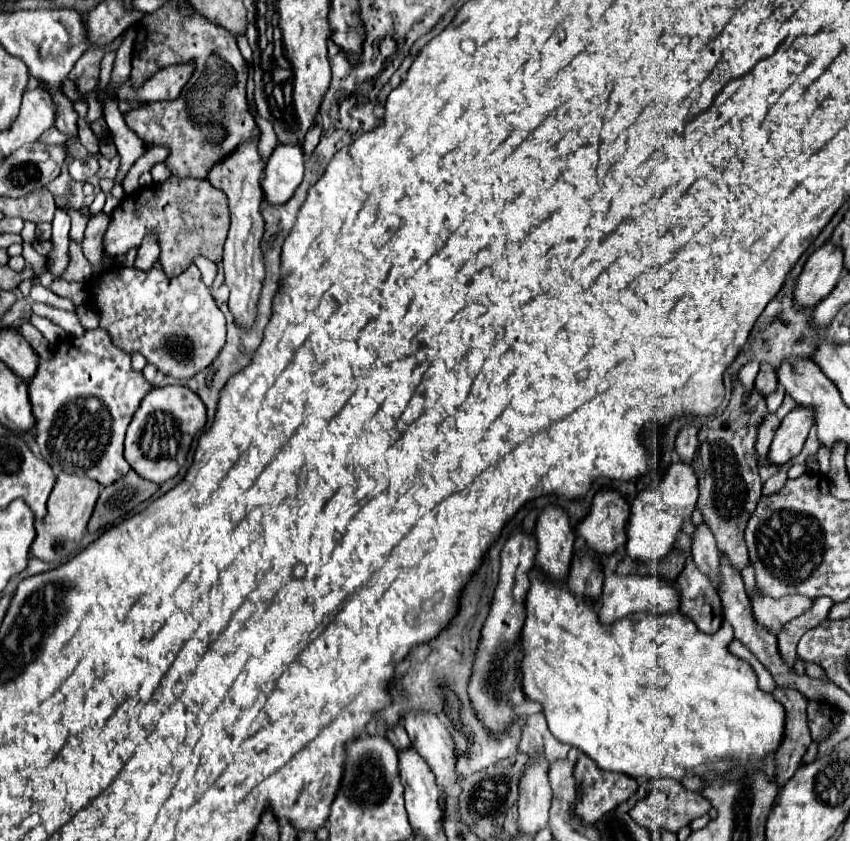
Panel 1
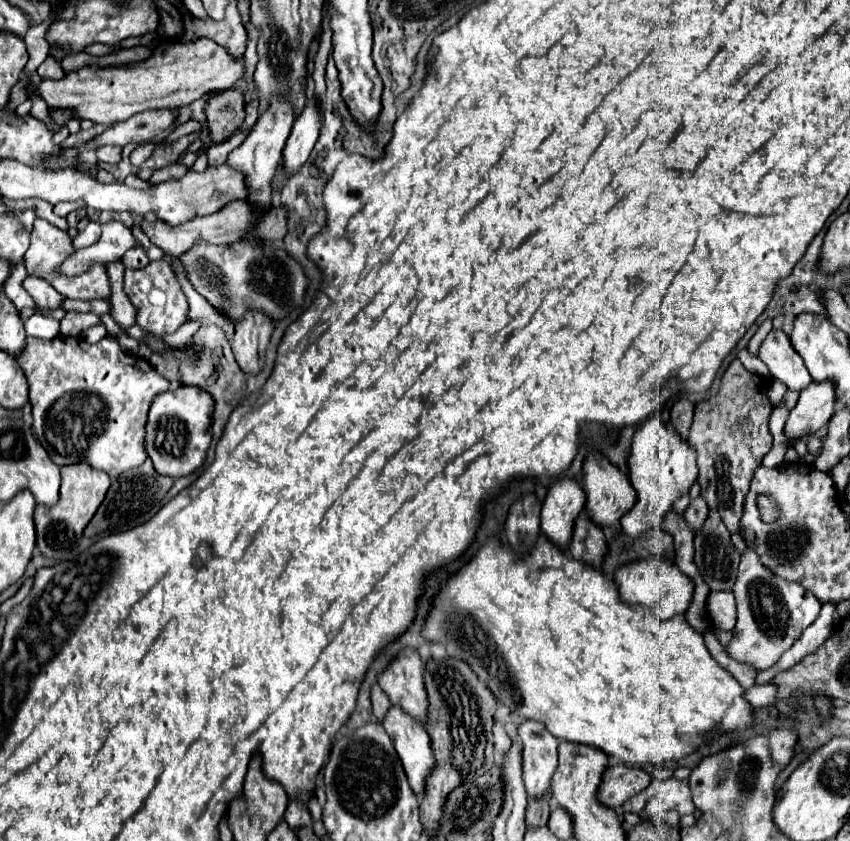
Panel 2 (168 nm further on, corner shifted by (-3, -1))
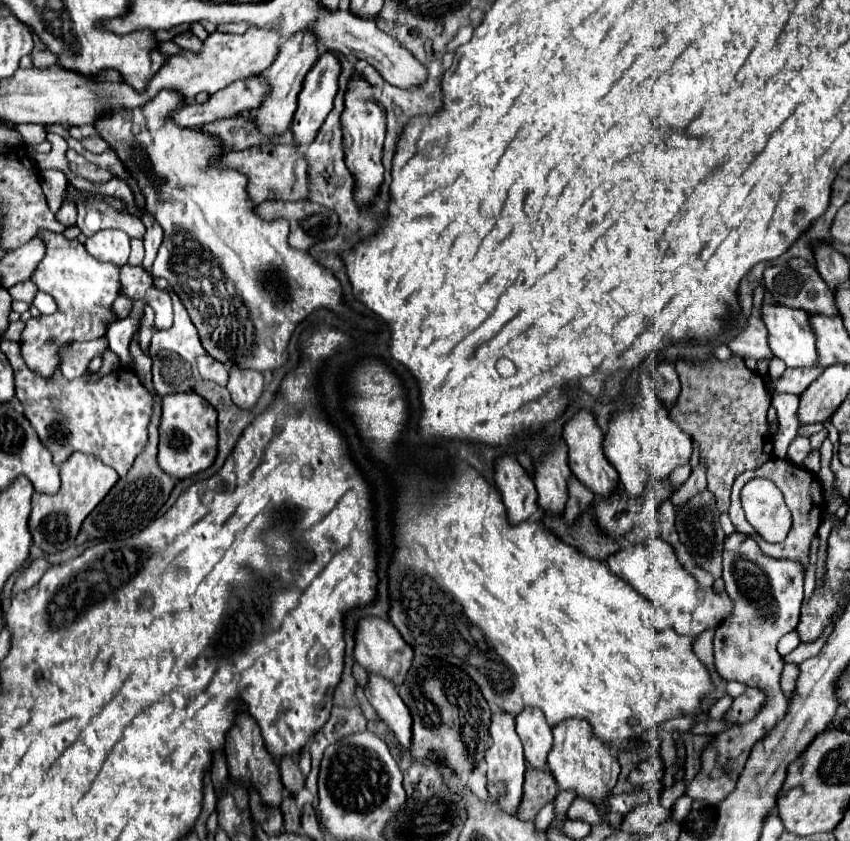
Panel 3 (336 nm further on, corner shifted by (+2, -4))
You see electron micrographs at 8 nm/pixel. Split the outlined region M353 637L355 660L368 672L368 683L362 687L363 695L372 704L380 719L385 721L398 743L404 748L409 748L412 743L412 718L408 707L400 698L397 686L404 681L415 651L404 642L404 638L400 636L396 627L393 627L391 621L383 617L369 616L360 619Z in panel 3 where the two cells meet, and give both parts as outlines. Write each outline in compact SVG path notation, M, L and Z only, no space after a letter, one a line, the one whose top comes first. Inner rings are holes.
M364 617L358 621L353 637L356 662L360 663L366 672L383 675L386 679L391 679L395 686L400 686L416 653L404 642L391 621L383 617Z
M368 672L368 683L362 688L363 695L380 719L385 721L398 743L409 748L412 743L412 718L395 683L383 675Z

